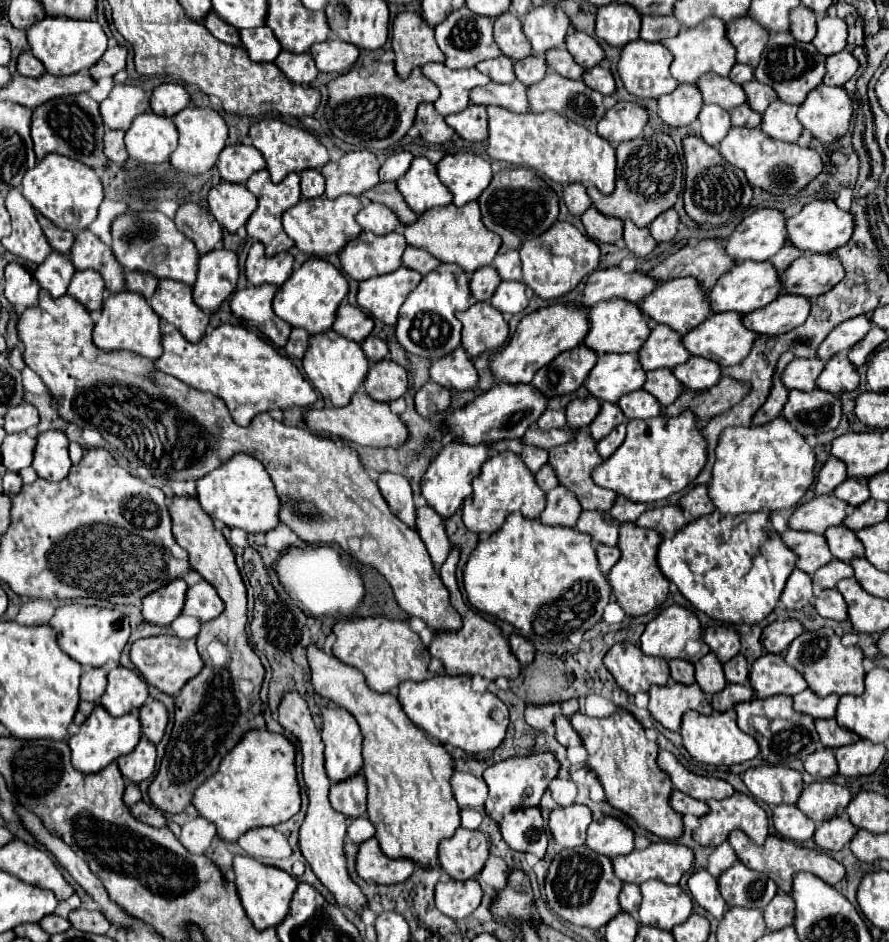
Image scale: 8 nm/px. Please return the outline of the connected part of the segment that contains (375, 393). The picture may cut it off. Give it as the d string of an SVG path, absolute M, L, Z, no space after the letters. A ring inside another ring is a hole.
M384 359L384 361L370 365L364 387L366 387L366 393L374 401L390 403L390 401L394 401L406 393L408 373L398 363Z

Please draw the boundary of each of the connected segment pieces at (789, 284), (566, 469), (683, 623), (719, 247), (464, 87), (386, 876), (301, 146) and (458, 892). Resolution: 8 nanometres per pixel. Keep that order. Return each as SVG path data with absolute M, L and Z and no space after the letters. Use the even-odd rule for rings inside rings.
M804 253L780 273L780 279L784 281L784 293L818 297L844 279L844 265L832 253Z
M588 427L580 429L576 433L576 439L566 443L566 445L558 445L558 447L552 447L550 449L550 461L548 461L554 471L556 471L556 477L560 481L560 485L572 489L582 505L582 509L594 509L594 511L604 511L608 513L618 497L618 493L614 491L608 491L608 489L600 489L594 481L592 481L592 471L594 467L600 465L600 457L598 457L598 451L596 451L596 441L592 439L592 435L588 433Z
M670 605L666 609L662 609L644 629L642 637L640 637L640 649L646 655L654 655L654 657L662 657L662 659L684 659L690 663L700 661L706 653L710 653L708 645L702 641L702 627L698 617L682 607L682 605Z
M700 239L696 243L684 245L674 255L666 257L656 265L650 275L658 281L668 281L676 277L696 277L704 283L704 289L712 289L716 281L728 273L736 261L726 253L726 239Z
M428 63L422 67L422 73L440 89L440 97L436 99L434 107L444 117L466 109L470 103L468 101L470 91L478 85L490 83L490 79L476 67L464 71L452 71L444 63Z
M376 837L364 841L358 849L356 871L364 881L380 883L380 885L394 885L404 883L418 865L410 859L390 859L382 853Z
M262 119L254 123L250 127L250 137L252 137L254 147L266 159L266 169L272 175L272 183L280 183L288 173L300 173L304 169L322 169L330 161L328 149L310 131L292 127L280 119ZM298 165L304 165L304 167L298 167Z
M450 879L446 883L436 883L436 907L456 921L468 917L480 905L480 901L482 889L476 879Z

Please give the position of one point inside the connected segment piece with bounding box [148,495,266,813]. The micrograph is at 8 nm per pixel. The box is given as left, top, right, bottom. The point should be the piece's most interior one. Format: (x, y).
(212, 709)

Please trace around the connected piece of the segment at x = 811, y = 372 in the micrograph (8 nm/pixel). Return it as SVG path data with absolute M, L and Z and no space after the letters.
M818 357L814 359L794 359L784 375L782 381L788 389L800 389L800 391L812 391L816 387L816 379L824 369L824 361Z

